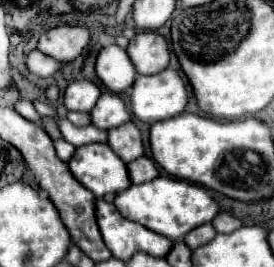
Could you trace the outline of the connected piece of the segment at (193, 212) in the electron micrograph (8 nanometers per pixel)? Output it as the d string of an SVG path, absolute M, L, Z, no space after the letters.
M157 176L151 182L139 184L139 186L129 186L123 192L115 196L115 206L117 210L133 222L143 224L145 228L169 238L169 240L183 240L187 232L197 228L199 224L211 222L215 214L219 212L217 202L207 194L203 186L189 184L171 176Z

